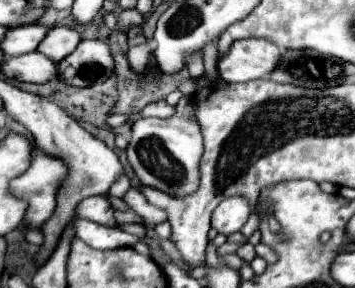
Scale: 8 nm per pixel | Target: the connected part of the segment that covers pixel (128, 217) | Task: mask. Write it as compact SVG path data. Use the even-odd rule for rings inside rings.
M116 210L114 213L114 217L117 225L128 224L128 223L138 223L145 225L144 220L132 210L126 212Z

